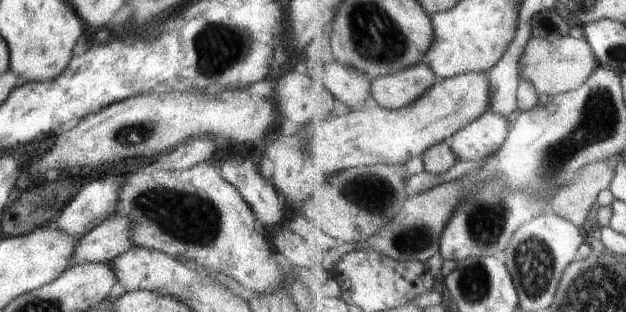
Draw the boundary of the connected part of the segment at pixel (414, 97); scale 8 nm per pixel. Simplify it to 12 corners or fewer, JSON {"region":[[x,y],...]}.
{"region":[[424,61],[373,80],[382,107],[404,109],[439,80]]}

